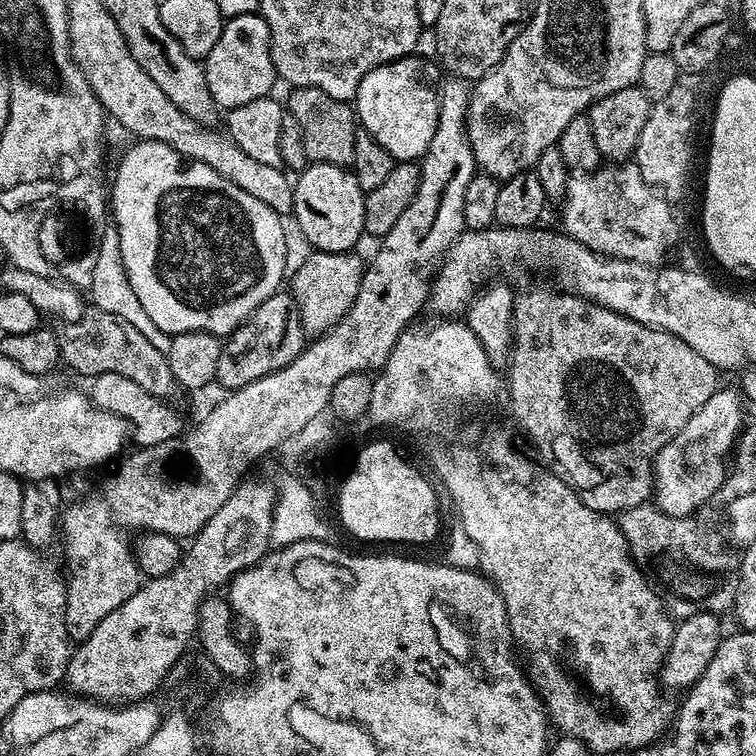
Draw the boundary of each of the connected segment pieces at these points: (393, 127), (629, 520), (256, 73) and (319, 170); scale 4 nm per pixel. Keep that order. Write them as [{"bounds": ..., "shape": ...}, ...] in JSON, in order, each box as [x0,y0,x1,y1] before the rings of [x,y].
[{"bounds":[354,54,442,162],"shape":[[[420,54],[403,56],[389,64],[380,64],[368,71],[356,91],[354,111],[358,117],[359,127],[369,132],[379,144],[386,146],[386,150],[390,150],[390,154],[397,162],[419,161],[427,153],[430,138],[434,138],[440,113],[438,85],[442,80],[442,72],[433,61],[432,64],[428,60],[423,60]]]},{"bounds":[618,502,737,618],"shape":[[[652,502],[628,508],[618,516],[636,567],[659,589],[665,608],[676,618],[699,612],[723,614],[736,602],[737,553],[723,548],[719,534],[700,528],[696,519],[695,515],[671,516]]]},{"bounds":[202,12,278,110],"shape":[[[241,12],[225,19],[214,50],[210,50],[202,63],[212,101],[220,110],[246,106],[246,102],[254,102],[254,98],[269,95],[271,88],[278,84],[270,54],[270,26],[266,26],[263,16],[256,12]]]},{"bounds":[291,163,366,252],"shape":[[[309,163],[294,180],[294,202],[291,215],[296,216],[300,232],[322,252],[351,252],[357,246],[364,230],[364,198],[366,193],[358,186],[355,175],[348,168],[333,164]]]}]

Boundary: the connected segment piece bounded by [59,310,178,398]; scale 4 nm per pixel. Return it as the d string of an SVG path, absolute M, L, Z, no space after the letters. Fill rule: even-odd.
M85 311L73 324L64 324L60 337L60 355L65 365L69 364L80 376L95 378L102 374L122 374L130 382L138 382L146 394L172 398L178 392L174 374L170 374L168 353L158 350L130 322L109 312Z

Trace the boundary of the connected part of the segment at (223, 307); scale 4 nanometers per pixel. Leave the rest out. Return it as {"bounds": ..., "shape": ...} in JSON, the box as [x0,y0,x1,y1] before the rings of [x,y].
{"bounds":[110,140,288,338],"shape":[[[157,140],[134,144],[117,166],[112,188],[110,184],[110,216],[118,230],[130,286],[134,286],[138,302],[150,314],[150,322],[169,337],[183,332],[209,332],[227,338],[266,298],[281,291],[283,280],[285,283],[284,267],[288,264],[285,221],[266,202],[258,202],[258,198],[234,186],[234,182],[222,178],[210,166],[185,160]]]}

